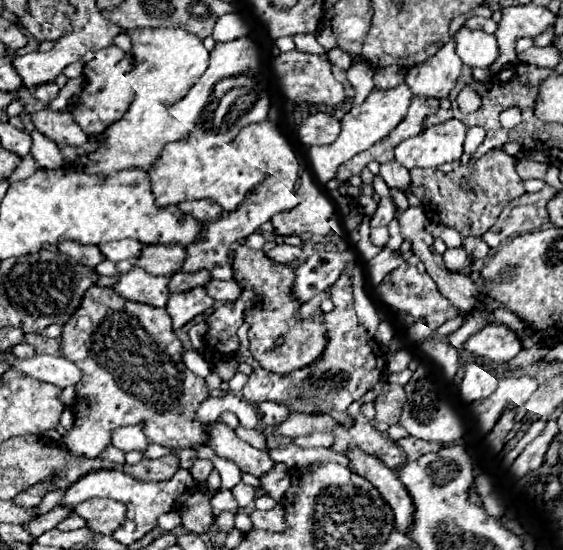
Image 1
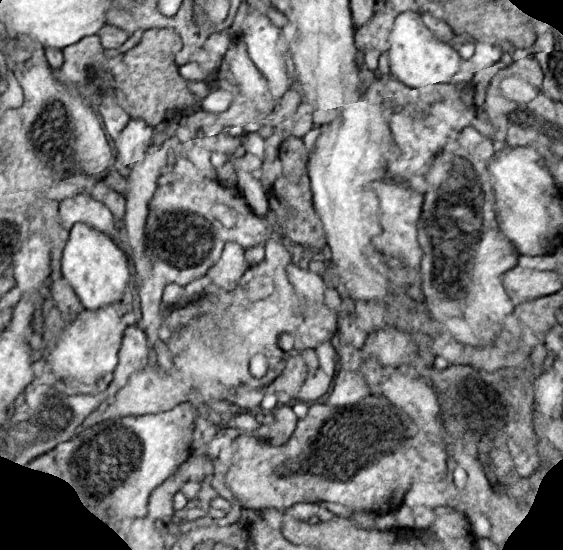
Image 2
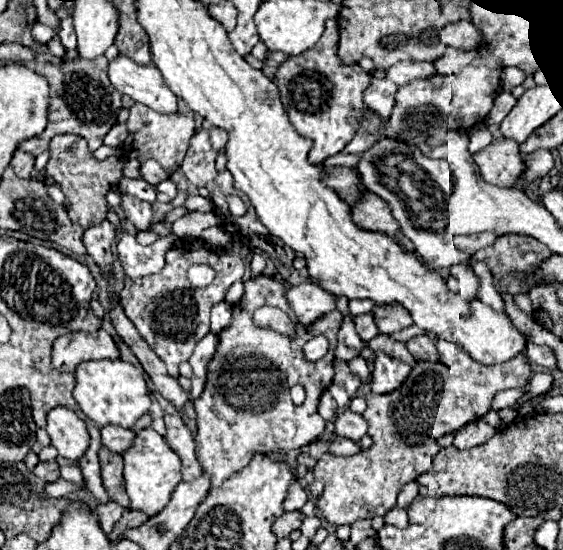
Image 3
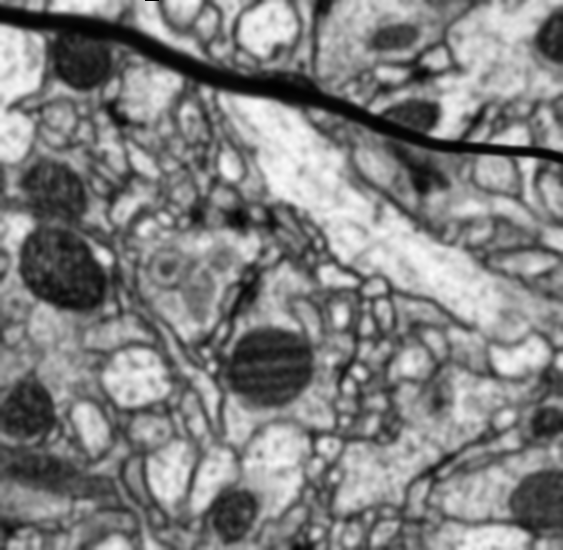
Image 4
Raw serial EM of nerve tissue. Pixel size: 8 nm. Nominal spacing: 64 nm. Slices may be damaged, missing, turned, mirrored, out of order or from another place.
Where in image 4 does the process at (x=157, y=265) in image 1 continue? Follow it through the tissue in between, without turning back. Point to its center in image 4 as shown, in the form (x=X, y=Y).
(x=412, y=316)

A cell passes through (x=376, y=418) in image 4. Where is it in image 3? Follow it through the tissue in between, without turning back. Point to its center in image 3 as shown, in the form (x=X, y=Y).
(x=341, y=446)

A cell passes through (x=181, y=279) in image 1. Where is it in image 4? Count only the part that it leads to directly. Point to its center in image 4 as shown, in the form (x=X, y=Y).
(x=470, y=348)

